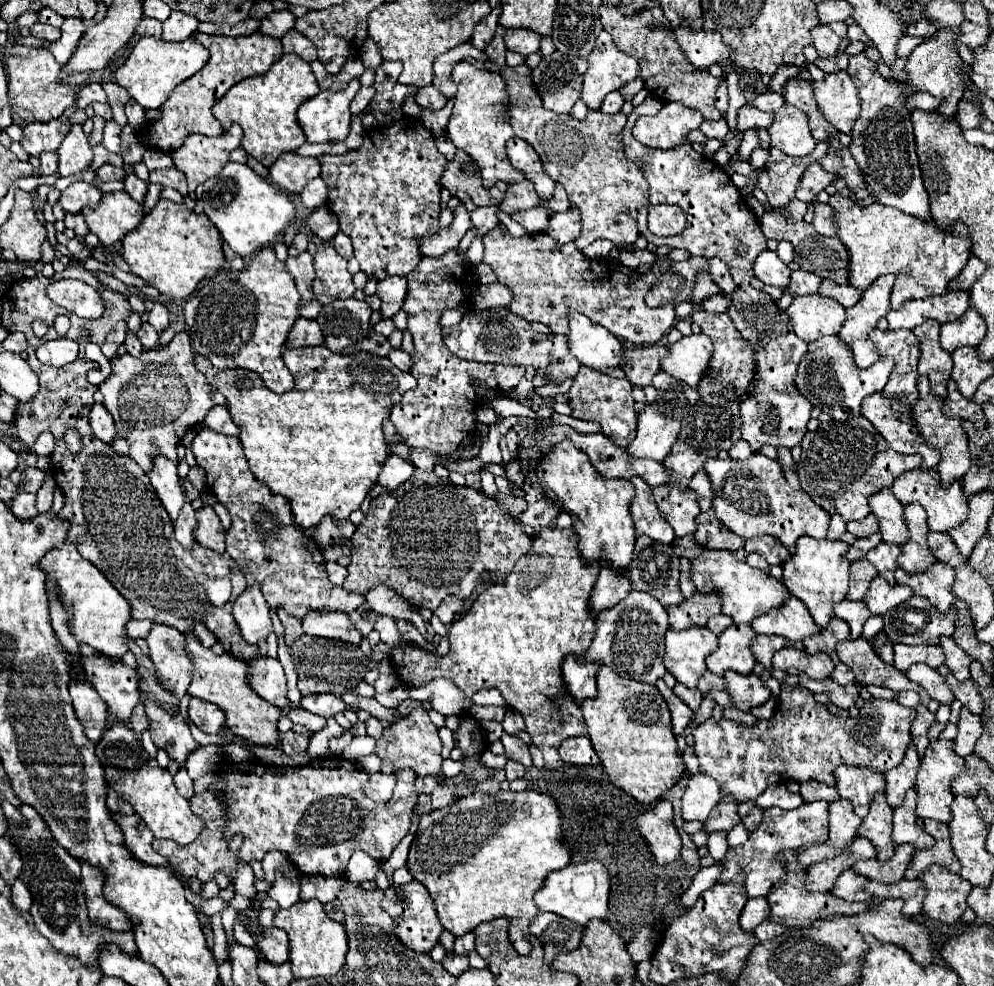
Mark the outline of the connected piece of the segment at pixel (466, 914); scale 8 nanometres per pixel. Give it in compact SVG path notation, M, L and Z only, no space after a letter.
M498 791L494 795L466 795L450 807L434 809L428 815L422 815L406 865L414 879L420 881L434 897L436 911L444 929L460 937L478 927L482 921L508 917L512 921L510 941L522 953L524 947L518 945L526 943L524 939L530 933L528 927L538 915L534 895L544 887L546 875L566 867L574 853L574 845L566 839L562 827L562 811L550 795L536 791Z

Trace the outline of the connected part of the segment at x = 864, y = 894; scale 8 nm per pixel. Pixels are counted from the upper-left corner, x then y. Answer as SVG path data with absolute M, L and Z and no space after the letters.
M848 869L840 875L838 883L834 885L834 889L830 893L836 897L842 897L846 901L870 901L872 895L864 889L866 881L868 879L864 875L858 875L856 871Z

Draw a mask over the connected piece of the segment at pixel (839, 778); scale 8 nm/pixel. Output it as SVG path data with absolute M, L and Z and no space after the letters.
M840 765L836 769L836 789L840 797L852 801L854 813L858 817L864 817L868 813L874 791L886 789L886 779L884 773L872 771L870 767Z

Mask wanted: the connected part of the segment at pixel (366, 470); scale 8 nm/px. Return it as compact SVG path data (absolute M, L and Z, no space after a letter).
M318 345L318 347L300 347L300 349L286 349L284 351L284 363L286 367L292 371L294 379L296 379L296 391L292 393L286 393L286 395L276 395L272 391L268 391L268 387L264 385L264 379L258 377L258 373L254 371L248 371L248 369L216 369L208 357L204 355L198 355L194 357L194 365L208 377L208 383L212 387L216 387L218 391L222 391L222 395L226 397L228 401L228 411L230 415L234 417L234 421L242 427L242 435L240 435L240 441L242 441L242 447L244 447L244 455L250 463L250 471L254 473L254 477L258 477L264 485L268 485L272 489L272 493L280 493L284 495L286 499L290 499L292 503L292 513L294 513L294 523L308 529L308 527L316 527L324 515L332 515L334 519L348 519L348 515L356 509L360 509L362 501L366 499L368 491L372 489L372 485L376 483L378 479L378 473L380 473L380 467L384 465L384 461L388 459L388 443L382 435L382 421L390 417L390 411L396 403L400 403L402 395L408 391L408 389L414 389L416 387L416 379L406 373L406 371L400 371L396 365L392 365L392 361L388 357L380 357L376 353L370 353L370 351L358 351L354 355L334 355L332 351L328 351L324 345Z

